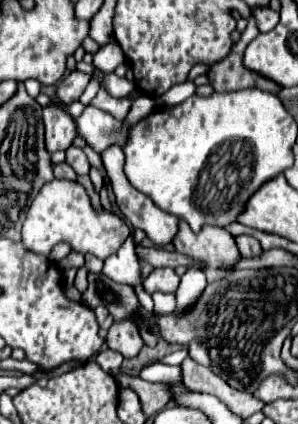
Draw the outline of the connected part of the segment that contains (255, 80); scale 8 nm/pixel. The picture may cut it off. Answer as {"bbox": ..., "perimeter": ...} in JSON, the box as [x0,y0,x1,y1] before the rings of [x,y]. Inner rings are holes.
{"bbox":[208,18,282,94],"perimeter":[[[254,18],[248,20],[246,30],[242,32],[240,40],[234,42],[234,46],[230,48],[228,56],[222,58],[216,64],[208,66],[208,80],[212,84],[212,88],[216,92],[226,92],[226,90],[238,90],[238,88],[250,88],[250,86],[258,86],[264,88],[268,92],[278,94],[282,90],[282,86],[278,86],[276,82],[260,76],[258,72],[252,72],[248,68],[244,68],[242,56],[244,56],[244,48],[258,36],[258,28]]]}

